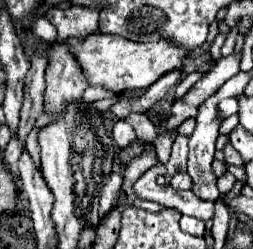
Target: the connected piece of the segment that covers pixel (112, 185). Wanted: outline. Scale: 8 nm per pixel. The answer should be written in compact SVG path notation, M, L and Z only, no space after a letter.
M111 172L109 180L107 180L105 188L103 188L103 194L101 194L101 208L99 208L99 214L105 214L105 212L111 208L113 200L117 198L117 192L119 192L121 180L123 180L123 176L121 176L119 172Z

